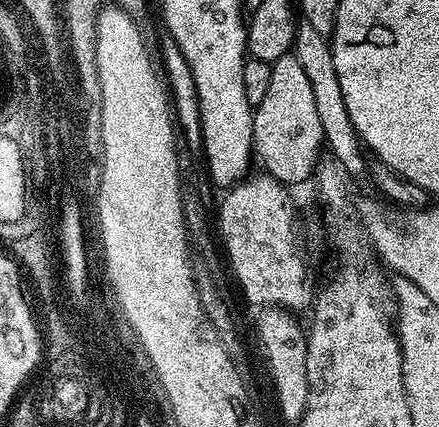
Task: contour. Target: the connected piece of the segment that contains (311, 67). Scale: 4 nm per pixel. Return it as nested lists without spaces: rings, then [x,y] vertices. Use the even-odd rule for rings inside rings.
[[[302,20],[297,26],[297,34],[293,37],[293,48],[291,50],[294,57],[299,59],[299,63],[303,66],[304,73],[307,74],[307,80],[311,82],[311,91],[315,95],[315,111],[319,111],[319,123],[323,123],[323,135],[325,136],[325,145],[333,151],[332,158],[339,162],[342,167],[350,174],[353,173],[357,177],[366,176],[367,165],[365,169],[366,152],[360,142],[360,138],[355,131],[355,127],[351,123],[351,119],[347,115],[347,107],[343,103],[343,91],[339,87],[339,75],[335,75],[335,59],[333,58],[333,47],[330,38],[326,34],[315,31],[315,27],[311,27],[311,23]]]

